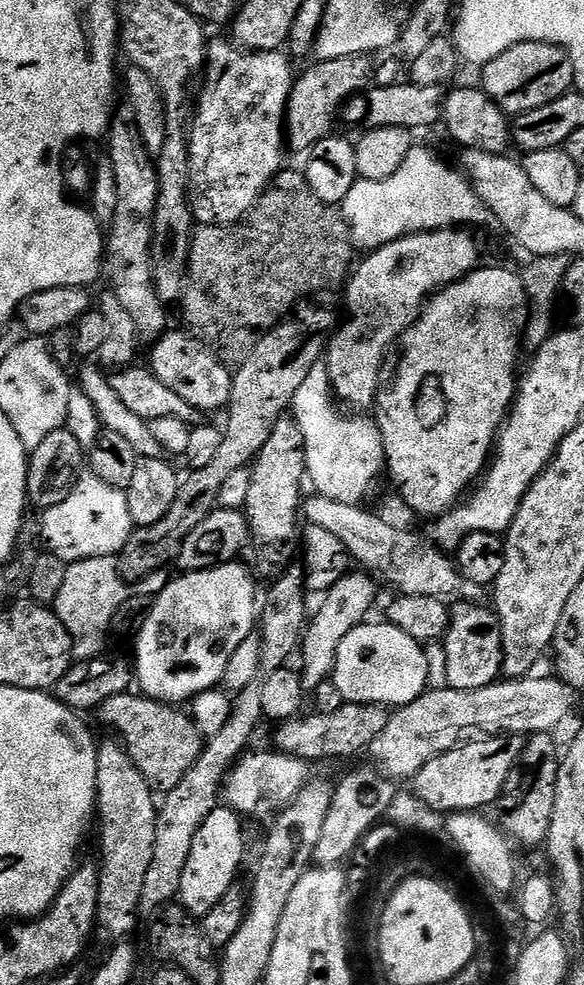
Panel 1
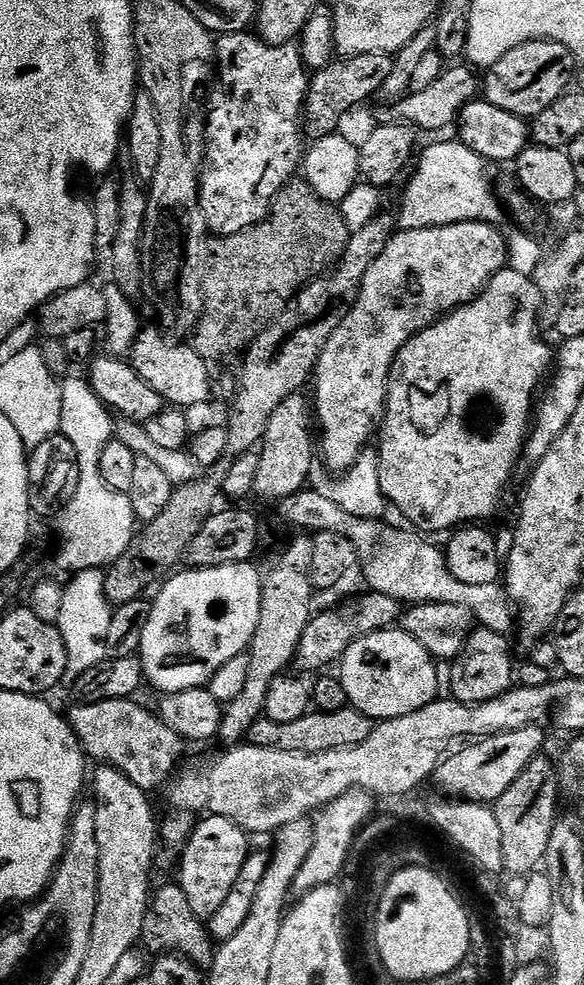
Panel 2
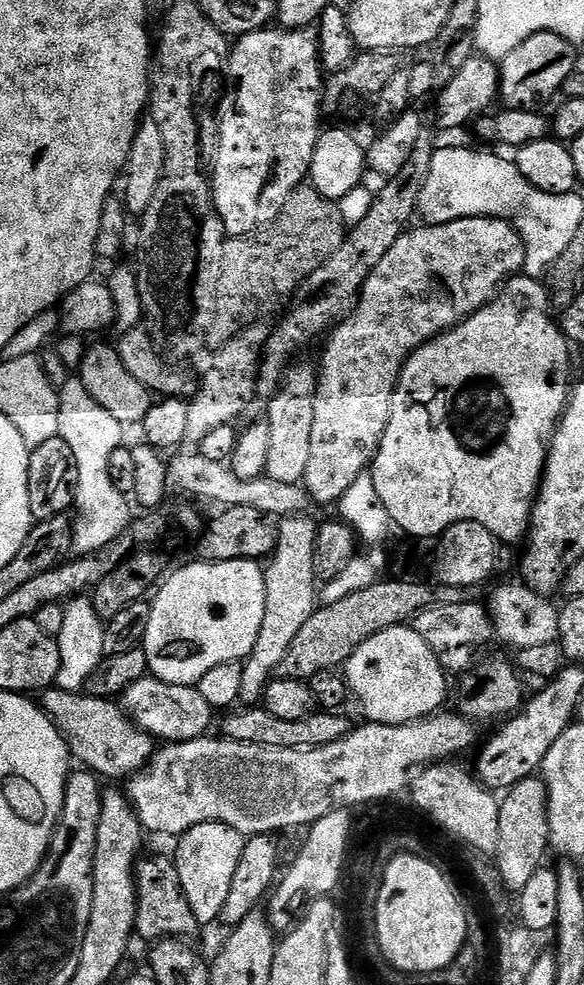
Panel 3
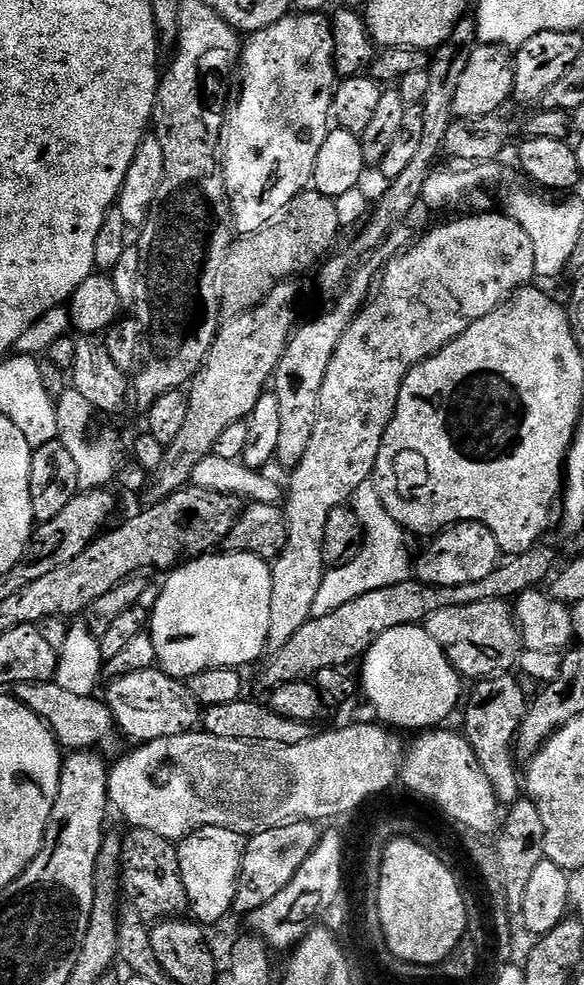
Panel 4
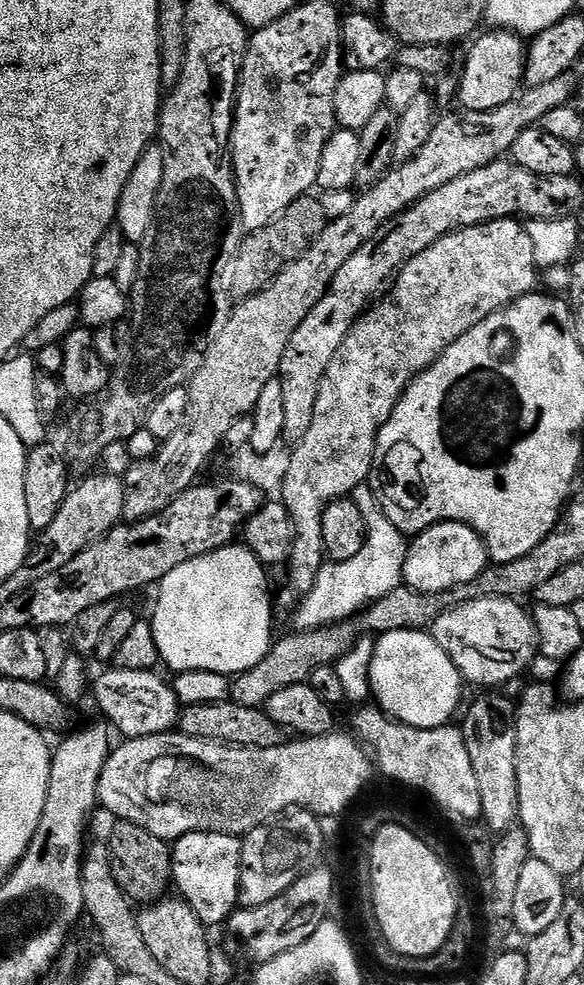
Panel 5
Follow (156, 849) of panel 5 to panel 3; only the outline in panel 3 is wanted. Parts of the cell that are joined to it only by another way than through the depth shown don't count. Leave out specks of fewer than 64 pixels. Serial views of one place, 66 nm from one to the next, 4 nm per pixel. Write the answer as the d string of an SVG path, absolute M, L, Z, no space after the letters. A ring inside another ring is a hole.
M148 856L137 863L136 874L136 931L147 942L155 942L165 938L193 938L202 932L198 918L194 918L194 910L190 910L190 902L186 902L186 894L180 889L180 879L175 863L164 856Z

